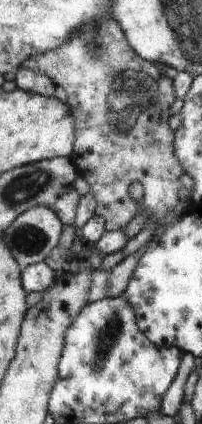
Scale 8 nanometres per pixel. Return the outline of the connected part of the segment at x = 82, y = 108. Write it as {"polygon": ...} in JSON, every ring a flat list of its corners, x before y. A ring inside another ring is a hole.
{"polygon":[[114,17,106,18,106,21,97,21,91,25,87,25,80,30,80,32,74,33,71,38,66,38,66,41,62,42,62,45,58,46,58,49,46,50,46,53,43,54,34,54,33,57,30,57,23,65,18,66,18,70,24,67,26,70,34,70,34,72,38,72,38,74,48,76,55,86,61,86,66,91,68,95,66,105,70,106,70,110,73,110,73,116,77,122,76,141,73,145,73,155,70,157,70,161,74,165,79,166,79,175,90,185,89,193,92,194,94,200,96,200,96,210,94,210,94,212,97,216,104,218,107,231,124,230,130,220,132,220,140,210,148,210,150,223,153,223,162,220,168,212,176,209,176,206,178,206,180,202,179,191,182,188,180,177,185,174,185,168,182,167,181,160,178,159,177,156,174,145,174,132,172,132,170,126,168,126,168,120,170,120,170,104,174,102,173,81,178,74,173,67,142,59,141,56,130,47,118,20],[134,182,140,182,144,188,144,196,142,196,140,202,133,200,128,192,128,188,130,188,130,185]]}

